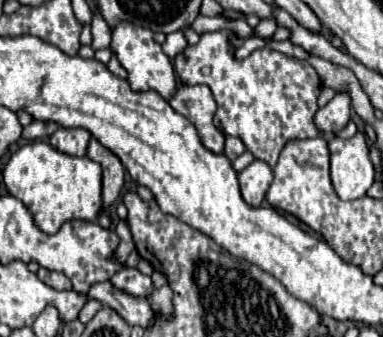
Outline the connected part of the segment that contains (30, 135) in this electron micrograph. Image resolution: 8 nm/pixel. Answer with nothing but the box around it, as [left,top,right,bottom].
[22,120,58,140]

